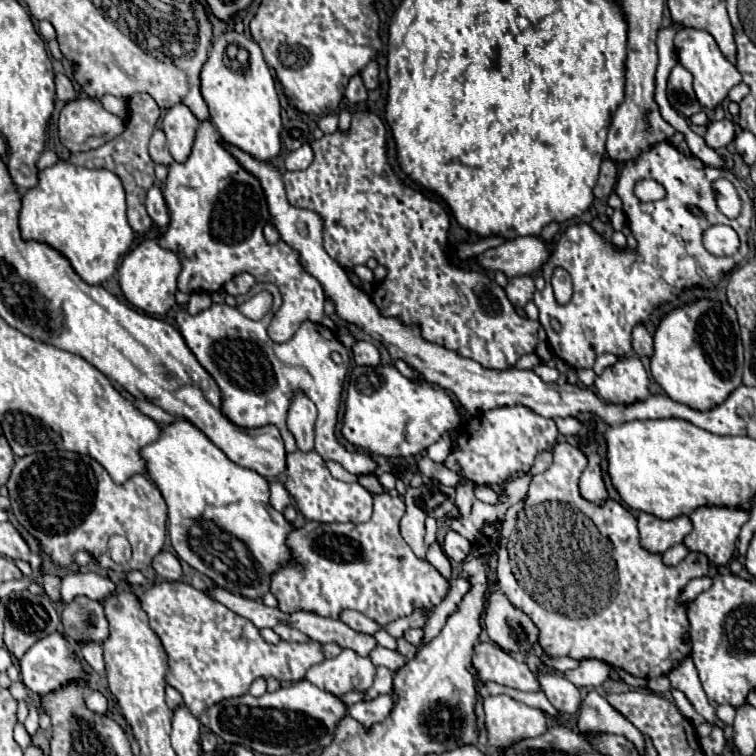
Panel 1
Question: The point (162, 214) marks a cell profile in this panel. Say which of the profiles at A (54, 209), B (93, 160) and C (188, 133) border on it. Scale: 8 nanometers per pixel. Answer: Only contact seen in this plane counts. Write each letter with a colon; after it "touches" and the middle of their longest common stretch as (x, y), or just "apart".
A: apart
B: touches (145, 205)
C: apart

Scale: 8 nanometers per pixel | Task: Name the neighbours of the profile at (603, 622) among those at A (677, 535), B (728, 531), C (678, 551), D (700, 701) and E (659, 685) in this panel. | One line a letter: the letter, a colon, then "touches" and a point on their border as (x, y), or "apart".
A: touches (640, 541)
B: touches (702, 554)
C: touches (672, 565)
D: touches (678, 664)
E: touches (657, 676)

